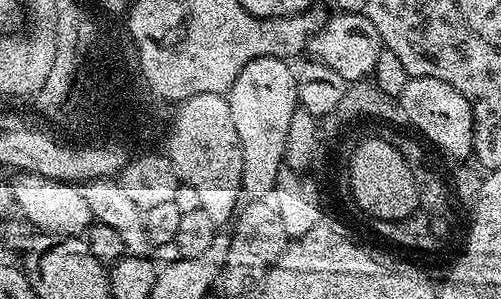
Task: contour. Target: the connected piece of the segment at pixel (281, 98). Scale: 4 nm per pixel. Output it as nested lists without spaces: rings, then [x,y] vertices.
[[[282,57],[254,59],[242,67],[238,79],[226,96],[230,103],[230,116],[238,130],[242,143],[242,183],[243,196],[248,199],[264,199],[275,190],[276,176],[282,172],[286,151],[286,131],[290,128],[290,118],[298,107],[296,75],[291,65]]]

